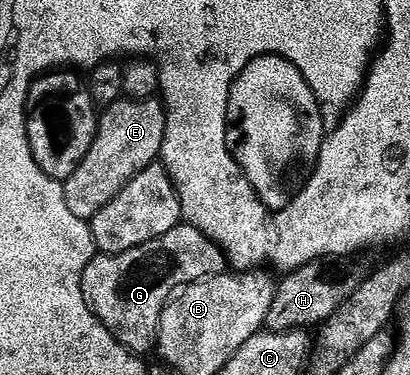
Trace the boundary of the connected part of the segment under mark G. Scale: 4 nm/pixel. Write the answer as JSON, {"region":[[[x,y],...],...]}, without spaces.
{"region":[[[182,223],[167,231],[167,235],[159,235],[159,239],[151,239],[151,243],[143,243],[126,253],[94,256],[93,262],[83,271],[81,290],[93,314],[112,331],[117,342],[138,355],[145,355],[148,349],[152,350],[156,346],[157,328],[170,296],[185,285],[205,281],[208,277],[226,272],[226,269],[227,256],[224,249],[193,225]]]}

